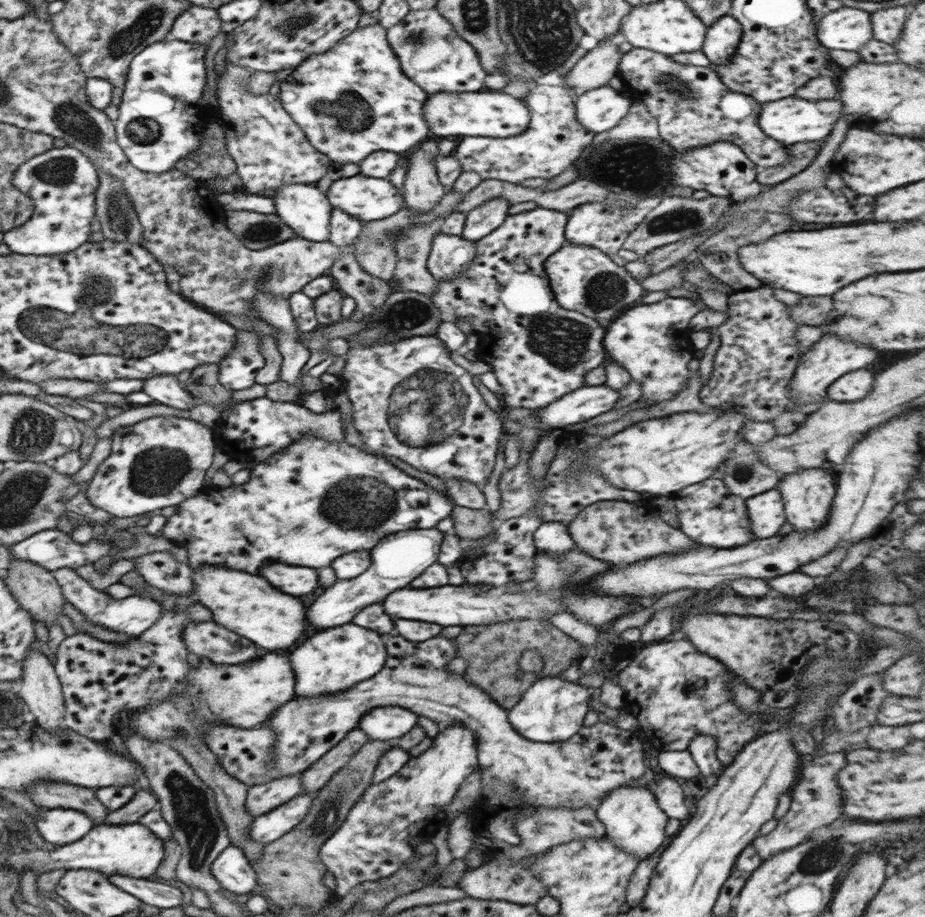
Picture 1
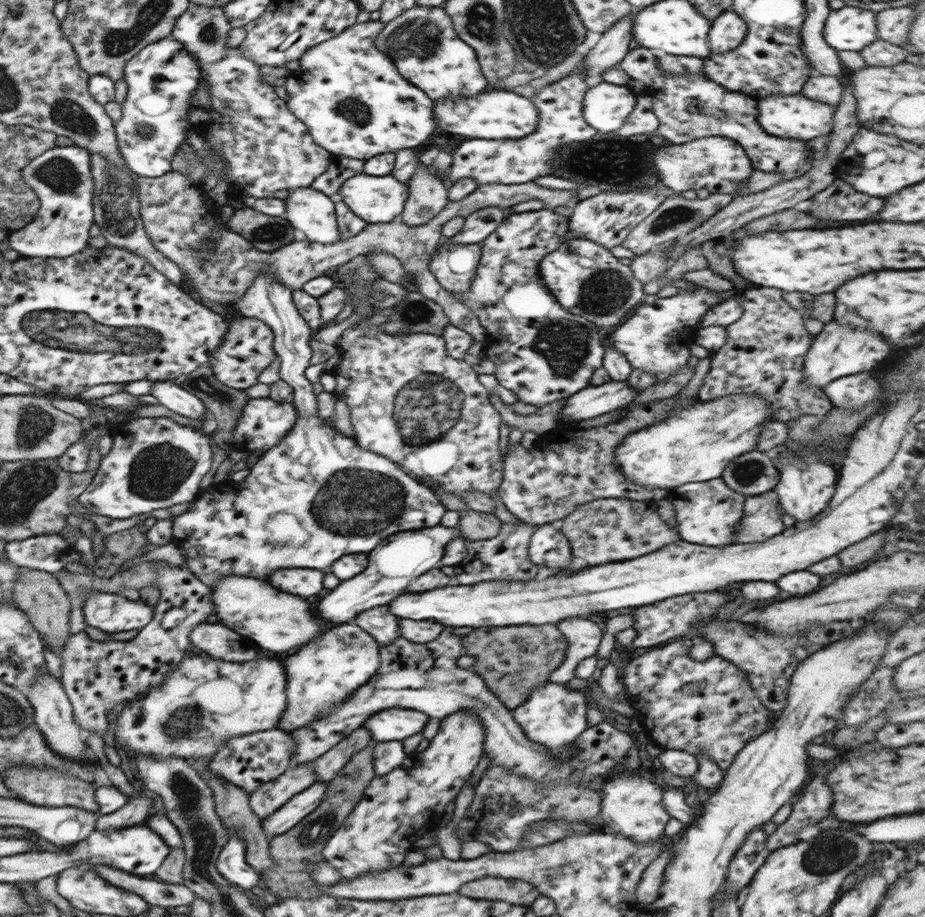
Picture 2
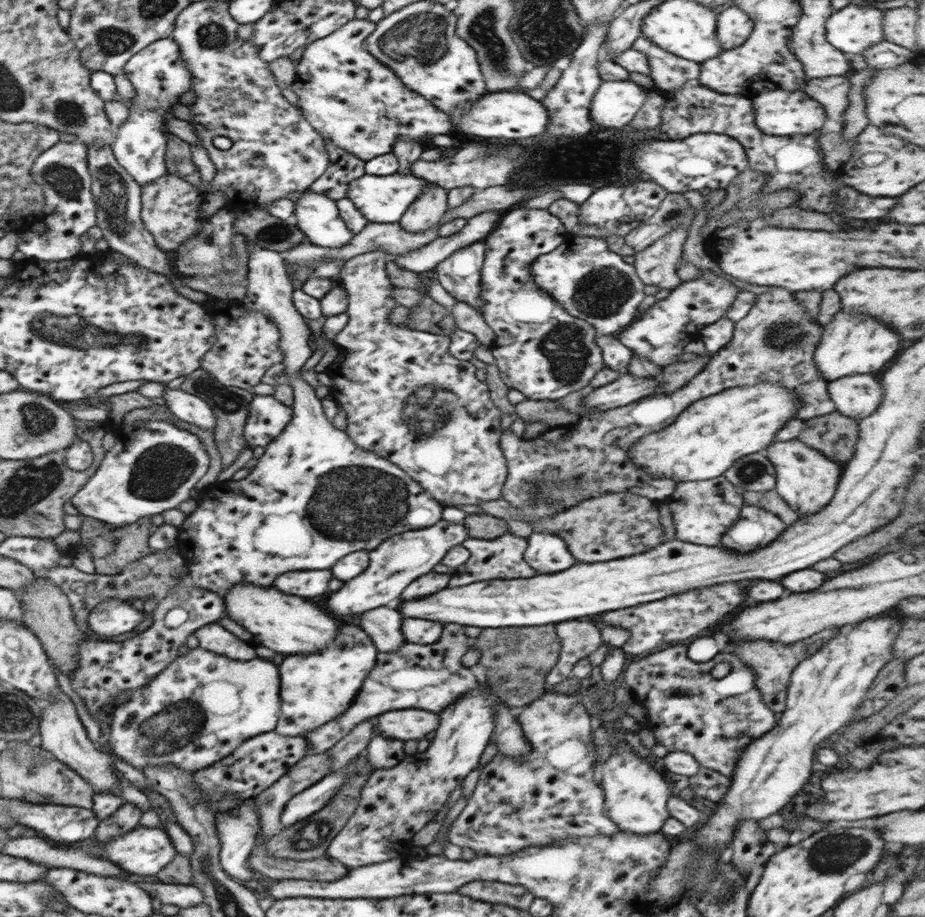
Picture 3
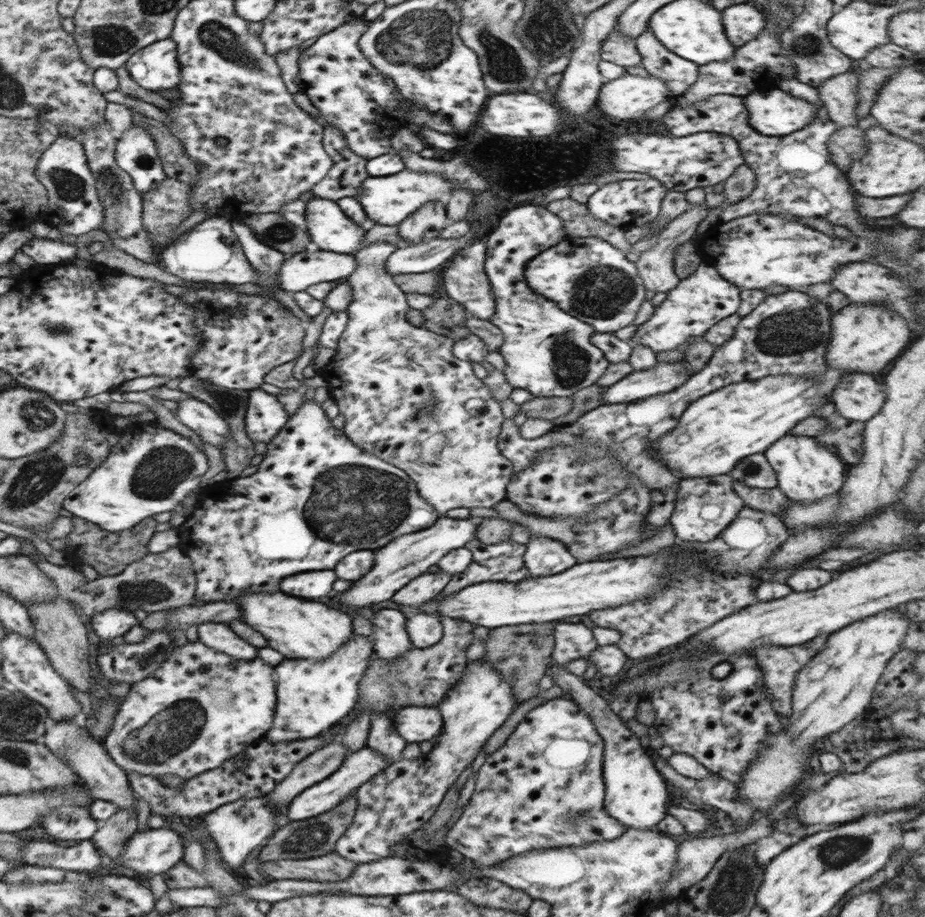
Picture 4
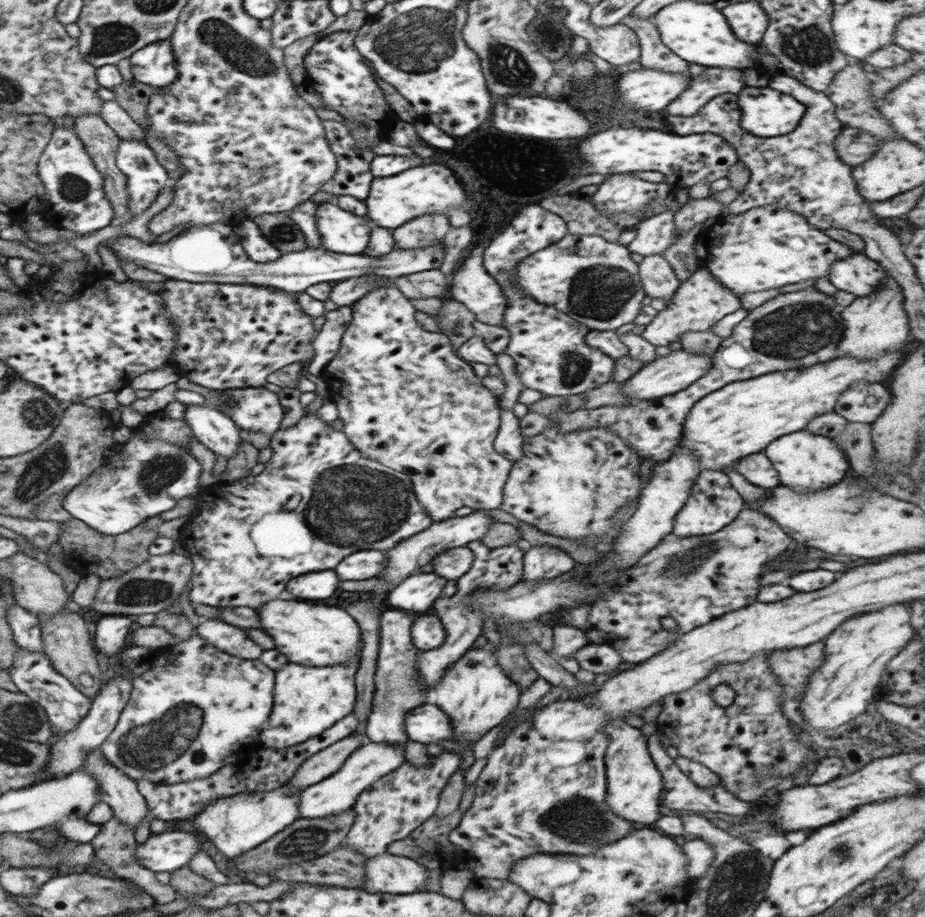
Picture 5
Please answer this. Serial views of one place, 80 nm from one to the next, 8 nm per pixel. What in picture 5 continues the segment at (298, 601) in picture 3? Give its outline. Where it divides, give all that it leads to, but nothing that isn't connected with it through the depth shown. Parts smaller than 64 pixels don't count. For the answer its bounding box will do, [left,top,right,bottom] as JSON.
[255,600,362,666]

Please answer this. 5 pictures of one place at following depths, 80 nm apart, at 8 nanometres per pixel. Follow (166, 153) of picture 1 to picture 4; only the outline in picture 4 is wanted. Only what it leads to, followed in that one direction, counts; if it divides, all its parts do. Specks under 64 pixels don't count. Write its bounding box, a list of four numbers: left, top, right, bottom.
[115,37,181,198]

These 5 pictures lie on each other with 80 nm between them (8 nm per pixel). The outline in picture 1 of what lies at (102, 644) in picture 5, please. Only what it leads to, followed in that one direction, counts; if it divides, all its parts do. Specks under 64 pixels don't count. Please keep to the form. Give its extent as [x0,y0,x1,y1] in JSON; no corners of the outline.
[52,569,163,637]

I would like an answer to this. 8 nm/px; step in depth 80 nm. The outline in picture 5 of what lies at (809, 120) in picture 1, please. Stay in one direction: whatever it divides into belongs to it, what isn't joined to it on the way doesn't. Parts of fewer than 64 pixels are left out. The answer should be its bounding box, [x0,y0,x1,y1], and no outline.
[738,88,806,138]

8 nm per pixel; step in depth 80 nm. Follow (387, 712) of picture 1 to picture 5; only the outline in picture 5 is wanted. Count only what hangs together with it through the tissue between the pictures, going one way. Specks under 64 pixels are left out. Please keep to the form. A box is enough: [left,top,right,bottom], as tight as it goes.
[405,701,454,744]

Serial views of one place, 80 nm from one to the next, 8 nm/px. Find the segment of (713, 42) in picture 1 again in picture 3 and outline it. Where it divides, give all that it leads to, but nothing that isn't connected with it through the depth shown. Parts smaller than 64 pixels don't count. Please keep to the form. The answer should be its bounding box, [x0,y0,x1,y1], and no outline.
[717,6,753,51]

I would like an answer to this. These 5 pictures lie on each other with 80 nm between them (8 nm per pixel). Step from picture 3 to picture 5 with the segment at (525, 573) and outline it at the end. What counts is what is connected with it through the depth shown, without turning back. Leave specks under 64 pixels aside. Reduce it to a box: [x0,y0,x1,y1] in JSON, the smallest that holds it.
[416,540,525,693]

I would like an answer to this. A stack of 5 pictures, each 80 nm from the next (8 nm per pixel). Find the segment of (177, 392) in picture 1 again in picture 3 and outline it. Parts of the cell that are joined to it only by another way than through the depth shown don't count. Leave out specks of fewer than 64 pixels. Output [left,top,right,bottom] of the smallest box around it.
[163,386,215,432]

